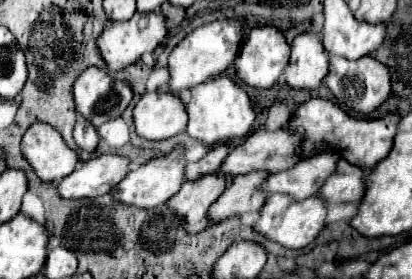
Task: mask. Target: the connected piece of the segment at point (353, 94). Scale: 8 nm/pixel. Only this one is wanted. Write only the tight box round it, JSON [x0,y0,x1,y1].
[324,55,392,113]

